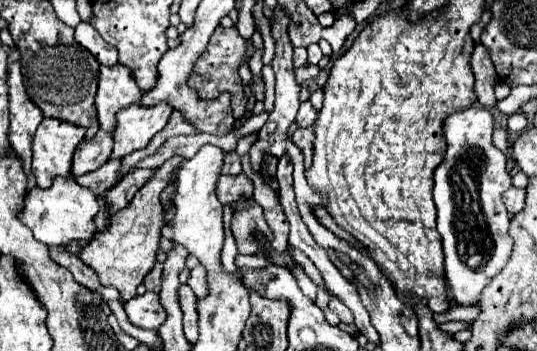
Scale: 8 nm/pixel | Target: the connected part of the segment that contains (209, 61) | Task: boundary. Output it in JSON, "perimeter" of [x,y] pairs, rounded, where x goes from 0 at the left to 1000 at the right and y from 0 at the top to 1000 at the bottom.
{"perimeter":[[[402,77],[399,100],[391,105],[391,123],[384,134],[384,145],[369,162],[354,219],[350,219],[350,242],[358,254],[365,254],[372,282],[402,282],[410,265],[425,259],[432,271],[432,322],[436,339],[443,339],[454,316],[458,316],[458,276],[451,265],[451,225],[443,219],[443,191],[447,179],[462,162],[462,151],[473,151],[469,123],[458,123],[443,88],[432,83],[417,83],[417,77]]]}

